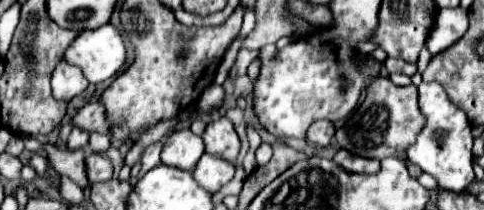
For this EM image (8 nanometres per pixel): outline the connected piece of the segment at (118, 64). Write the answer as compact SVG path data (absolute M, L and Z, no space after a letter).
M112 24L84 30L66 48L64 60L76 64L92 84L104 82L124 66L126 46L122 32Z

